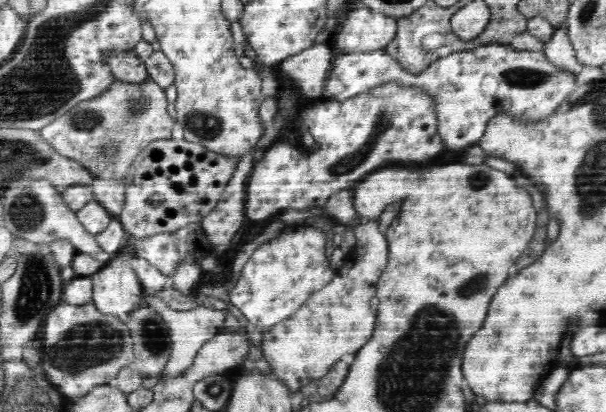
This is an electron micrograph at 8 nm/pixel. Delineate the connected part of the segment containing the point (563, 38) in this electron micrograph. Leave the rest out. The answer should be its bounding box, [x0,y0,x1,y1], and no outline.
[542,22,583,77]

